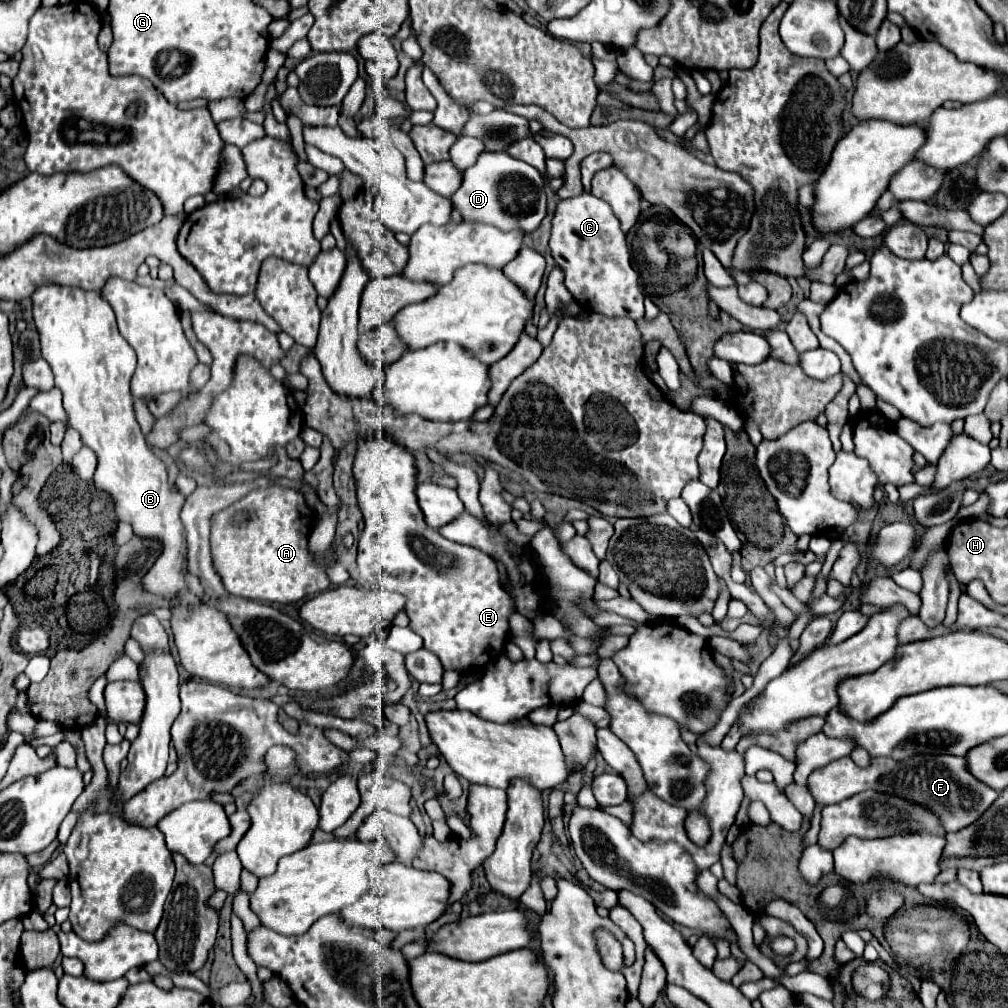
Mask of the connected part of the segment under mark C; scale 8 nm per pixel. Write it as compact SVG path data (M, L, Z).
M583 191L577 197L563 199L553 215L551 229L551 255L565 273L565 285L583 311L603 313L607 317L631 317L641 319L643 293L637 285L637 273L631 267L629 247L625 233L619 229L619 221L611 207L597 199L593 193Z

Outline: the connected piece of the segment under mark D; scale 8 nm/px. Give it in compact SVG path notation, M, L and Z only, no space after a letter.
M483 151L475 161L475 165L465 169L463 183L453 193L451 203L453 209L457 209L461 217L469 223L487 223L487 225L495 225L501 231L533 233L547 213L543 185L545 181L541 173L531 165L527 165L525 161L513 159L505 151L501 153Z

